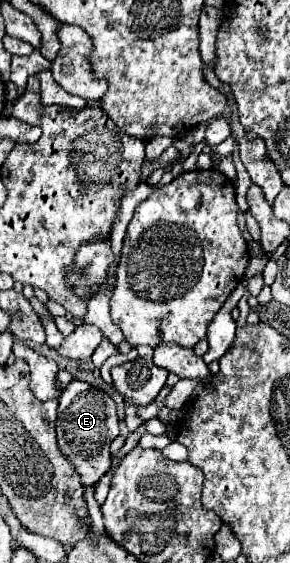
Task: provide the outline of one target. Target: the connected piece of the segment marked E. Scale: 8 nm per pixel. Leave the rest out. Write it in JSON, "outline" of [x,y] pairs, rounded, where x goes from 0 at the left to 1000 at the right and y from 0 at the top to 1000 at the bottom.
{"outline":[[[245,675],[203,703],[197,789],[210,803],[252,821],[266,842],[279,845],[286,863],[328,863],[328,856],[355,845],[355,838],[383,831],[376,789],[403,771],[410,771],[410,746],[390,707],[369,696],[286,675]]]}

